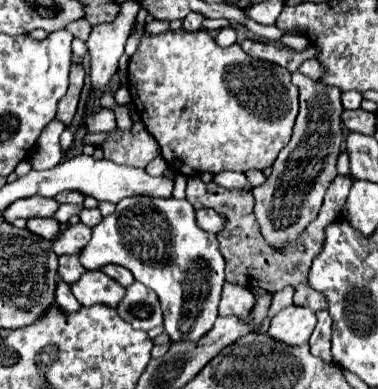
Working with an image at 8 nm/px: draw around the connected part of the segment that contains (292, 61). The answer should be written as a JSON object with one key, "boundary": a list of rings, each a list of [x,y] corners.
{"boundary":[[[245,38],[241,42],[241,48],[253,56],[253,58],[259,58],[259,60],[267,60],[267,62],[273,62],[273,64],[279,64],[283,68],[287,68],[289,72],[293,72],[295,68],[299,68],[299,64],[303,64],[307,58],[313,58],[317,56],[317,48],[313,48],[313,44],[309,44],[309,52],[295,52],[295,50],[289,50],[277,42],[255,42],[255,40],[249,40]]]}

